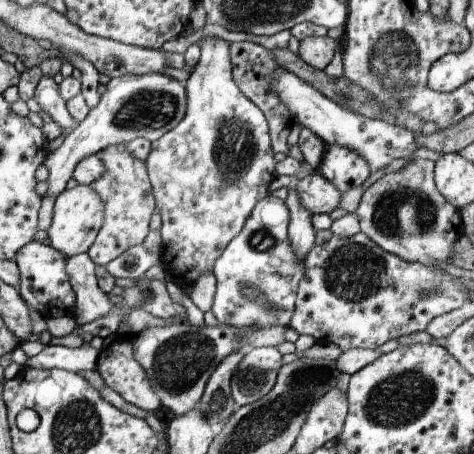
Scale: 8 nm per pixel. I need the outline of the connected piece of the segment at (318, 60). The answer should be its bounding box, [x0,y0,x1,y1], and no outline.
[297,36,337,71]

